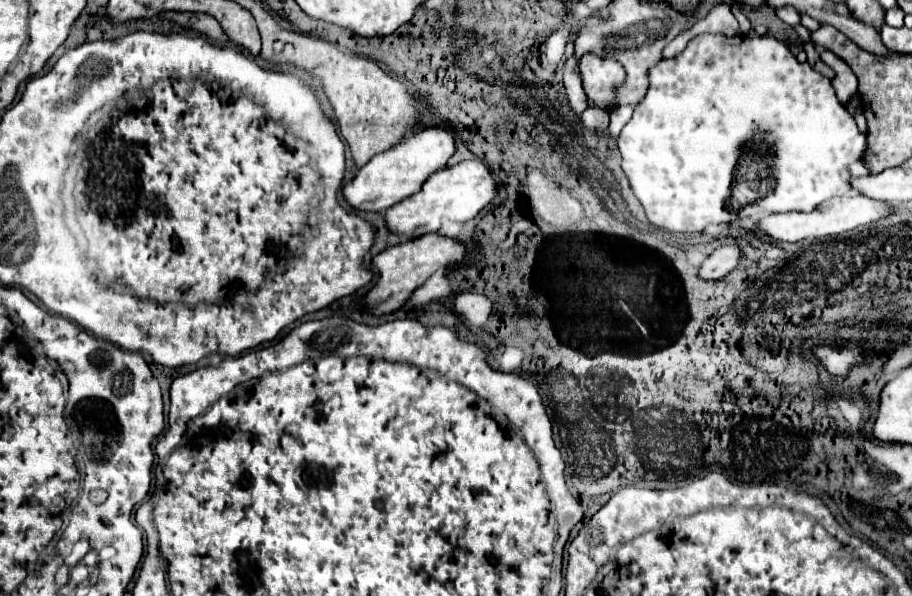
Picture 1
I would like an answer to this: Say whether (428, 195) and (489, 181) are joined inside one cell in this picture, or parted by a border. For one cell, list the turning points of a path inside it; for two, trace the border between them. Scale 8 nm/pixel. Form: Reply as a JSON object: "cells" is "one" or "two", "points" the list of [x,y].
{"cells":"one","points":[[470,191]]}

